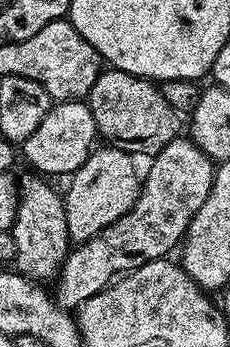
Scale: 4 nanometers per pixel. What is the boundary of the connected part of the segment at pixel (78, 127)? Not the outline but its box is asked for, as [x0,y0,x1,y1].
[20,100,99,178]

